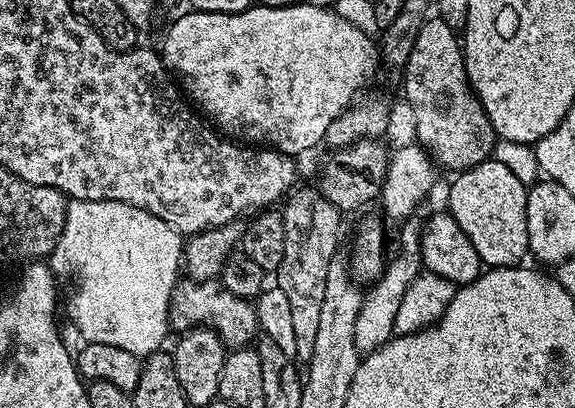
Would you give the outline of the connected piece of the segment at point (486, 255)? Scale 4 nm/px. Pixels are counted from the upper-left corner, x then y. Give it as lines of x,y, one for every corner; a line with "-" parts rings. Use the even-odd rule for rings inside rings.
493,158
472,168
467,168
452,180
455,181
452,182
451,189
447,192
446,211
450,212
457,222
457,226
461,226
461,230
465,230
469,242
473,242
473,250
477,250
480,261
493,268
509,268
518,265
522,261
519,259
528,255
529,230
525,218
528,185
523,184
521,178
517,178
517,174
513,174
513,170
509,170
508,167

